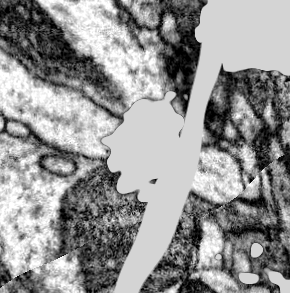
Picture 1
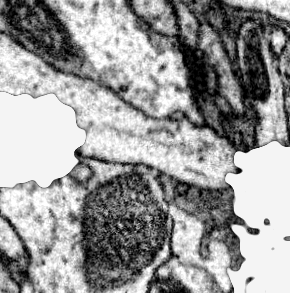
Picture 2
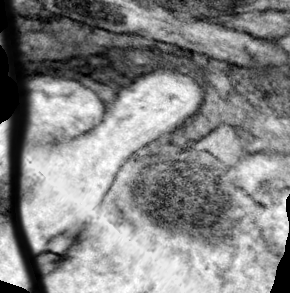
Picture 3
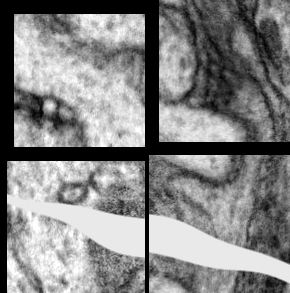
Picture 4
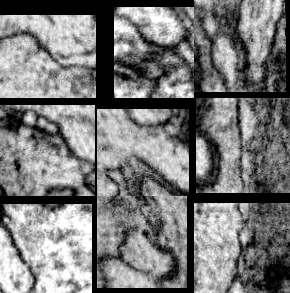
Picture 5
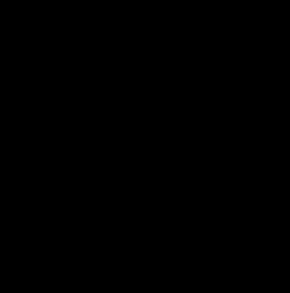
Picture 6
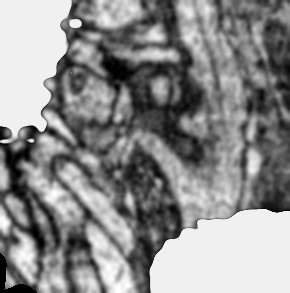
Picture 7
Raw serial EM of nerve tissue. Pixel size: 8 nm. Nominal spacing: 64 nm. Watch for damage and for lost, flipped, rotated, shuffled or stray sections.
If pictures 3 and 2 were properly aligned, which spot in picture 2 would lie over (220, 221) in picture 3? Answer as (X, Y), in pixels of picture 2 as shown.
(114, 267)

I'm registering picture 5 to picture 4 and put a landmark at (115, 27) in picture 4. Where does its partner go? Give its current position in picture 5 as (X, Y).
(89, 53)

